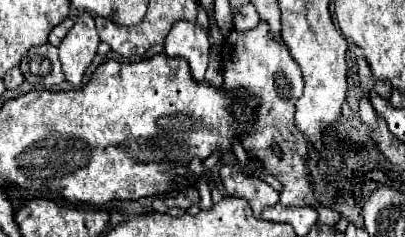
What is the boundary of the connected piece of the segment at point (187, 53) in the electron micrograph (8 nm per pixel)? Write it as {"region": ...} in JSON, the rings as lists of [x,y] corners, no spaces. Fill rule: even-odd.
{"region":[[[177,23],[165,39],[167,57],[183,57],[189,63],[191,77],[203,81],[209,63],[209,35],[197,23]]]}

